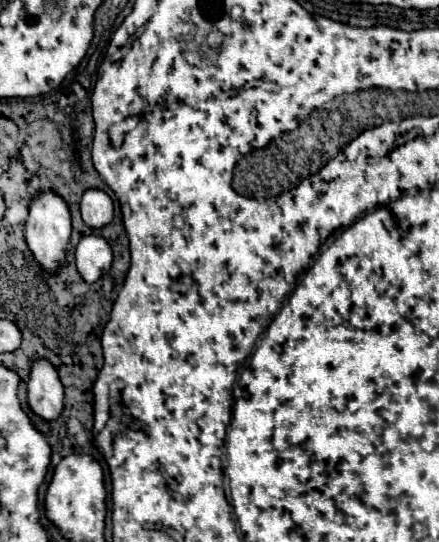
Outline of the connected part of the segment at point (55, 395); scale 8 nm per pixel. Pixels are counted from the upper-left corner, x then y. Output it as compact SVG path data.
M45 358L33 362L29 376L29 406L45 420L55 420L63 412L63 384L55 366Z

